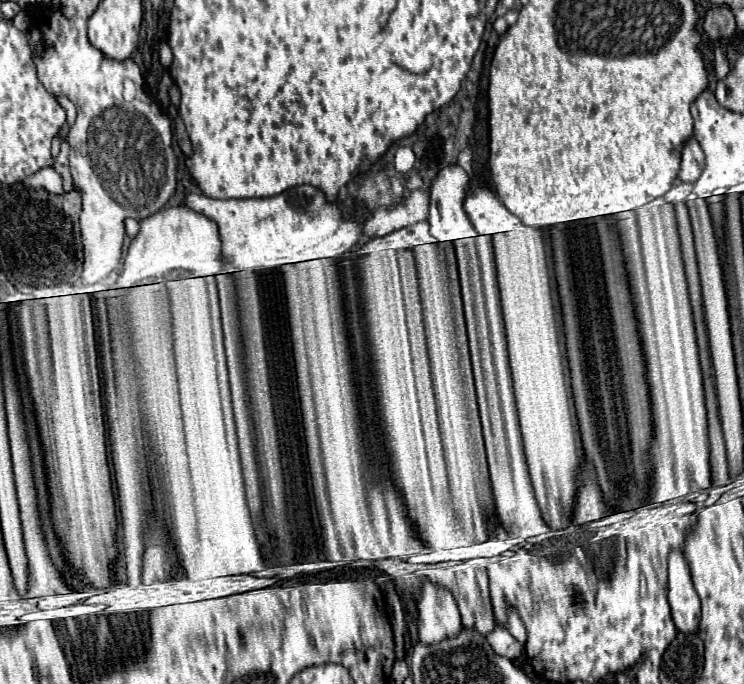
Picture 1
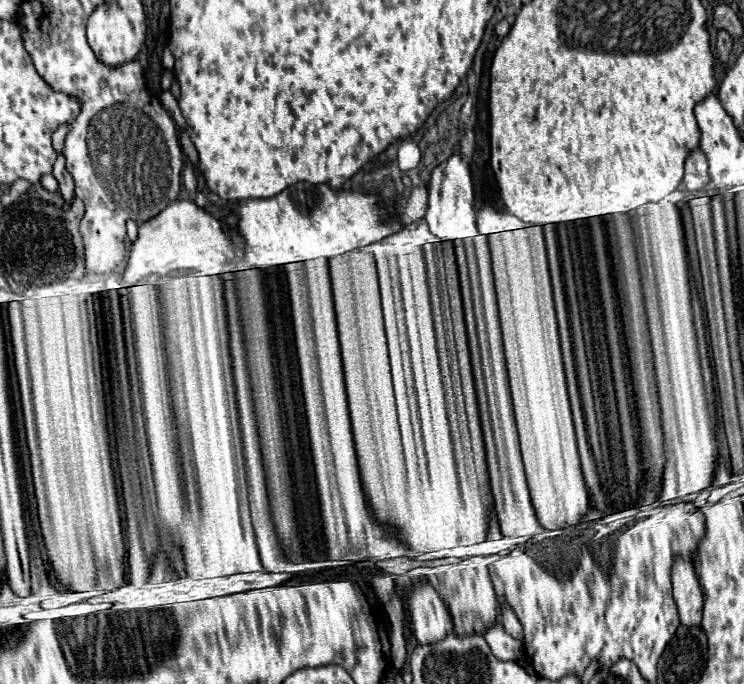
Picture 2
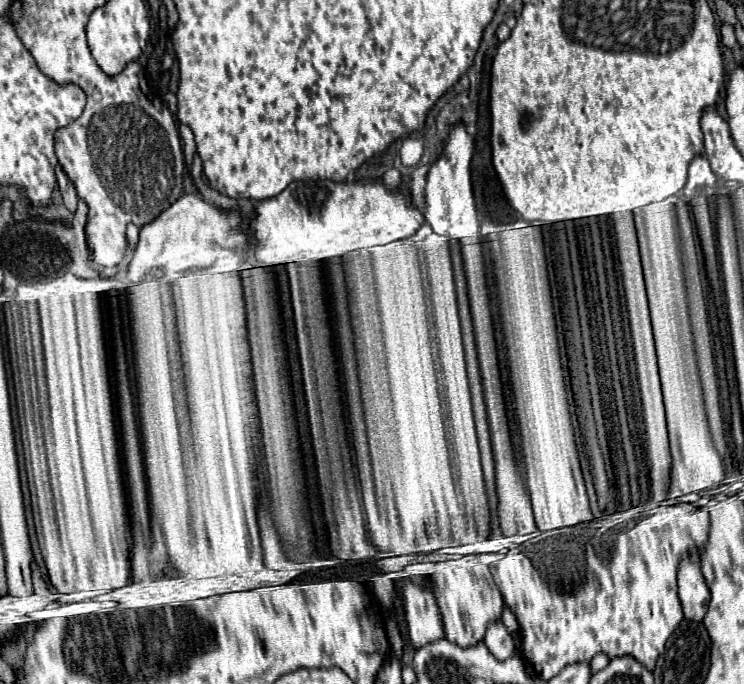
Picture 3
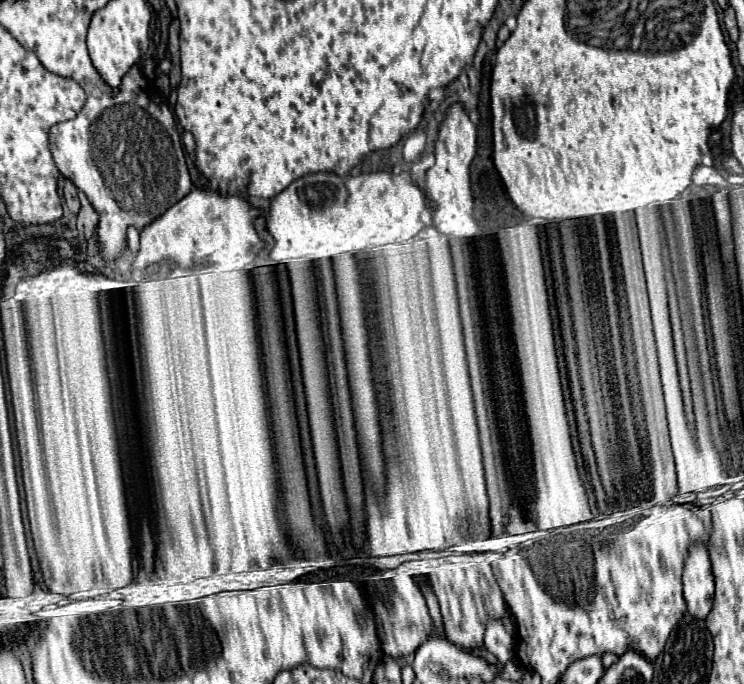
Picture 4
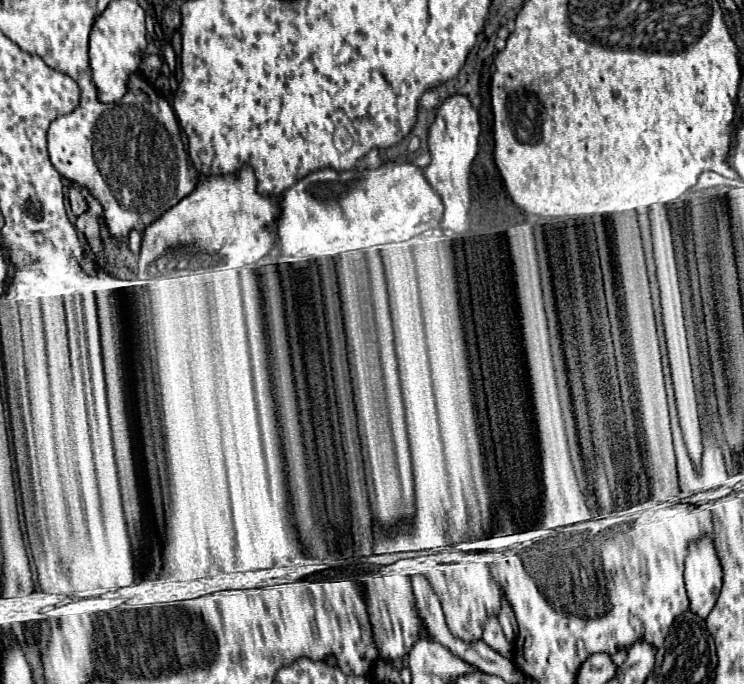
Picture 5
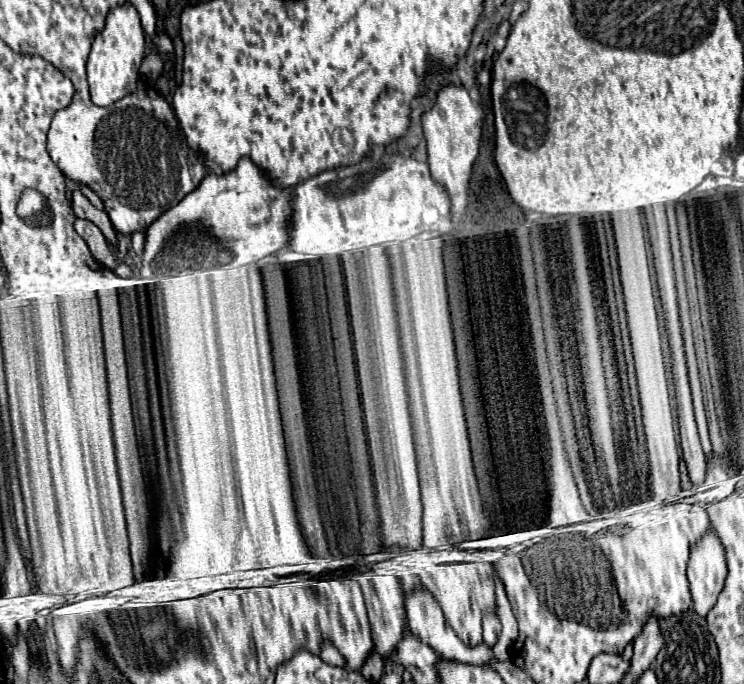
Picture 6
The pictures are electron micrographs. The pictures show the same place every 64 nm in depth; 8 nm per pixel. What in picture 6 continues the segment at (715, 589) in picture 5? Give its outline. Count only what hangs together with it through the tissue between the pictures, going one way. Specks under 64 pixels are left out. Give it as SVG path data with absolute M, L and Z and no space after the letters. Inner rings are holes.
M710 528L706 536L696 544L696 548L692 548L688 562L692 604L698 616L706 616L708 610L716 604L718 594L724 588L726 574L726 550L716 532L712 532Z

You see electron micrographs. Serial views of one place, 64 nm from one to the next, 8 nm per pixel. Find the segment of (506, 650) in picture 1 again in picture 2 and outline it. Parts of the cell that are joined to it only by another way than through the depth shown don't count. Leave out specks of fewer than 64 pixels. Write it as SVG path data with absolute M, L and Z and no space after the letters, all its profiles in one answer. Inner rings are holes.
M494 624L492 628L488 628L484 638L498 660L510 660L510 654L522 654L522 642L512 638L502 624Z

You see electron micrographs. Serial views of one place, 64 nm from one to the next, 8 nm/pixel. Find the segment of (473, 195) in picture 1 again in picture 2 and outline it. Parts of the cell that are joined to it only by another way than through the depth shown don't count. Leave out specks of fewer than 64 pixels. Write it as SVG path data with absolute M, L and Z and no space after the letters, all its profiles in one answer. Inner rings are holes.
M482 206L478 212L478 232L488 236L492 232L504 232L504 230L516 230L516 228L524 228L526 224L522 220L518 220L516 216L508 214L508 212L498 212L492 206Z

